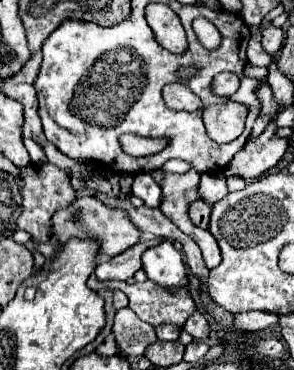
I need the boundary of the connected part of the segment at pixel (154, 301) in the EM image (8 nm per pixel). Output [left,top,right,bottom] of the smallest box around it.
[87,274,197,330]

